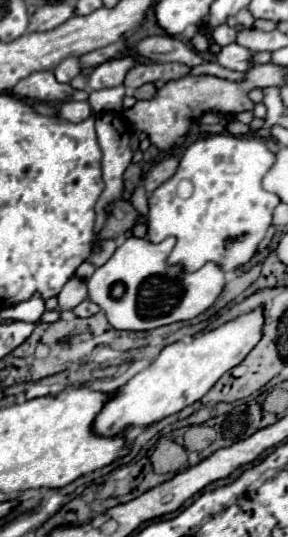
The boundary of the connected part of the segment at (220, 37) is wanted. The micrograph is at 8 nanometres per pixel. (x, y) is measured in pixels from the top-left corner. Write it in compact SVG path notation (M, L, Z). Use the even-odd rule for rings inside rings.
M223 24L222 26L216 27L211 36L213 41L222 47L235 42L237 30L229 27L227 24Z

